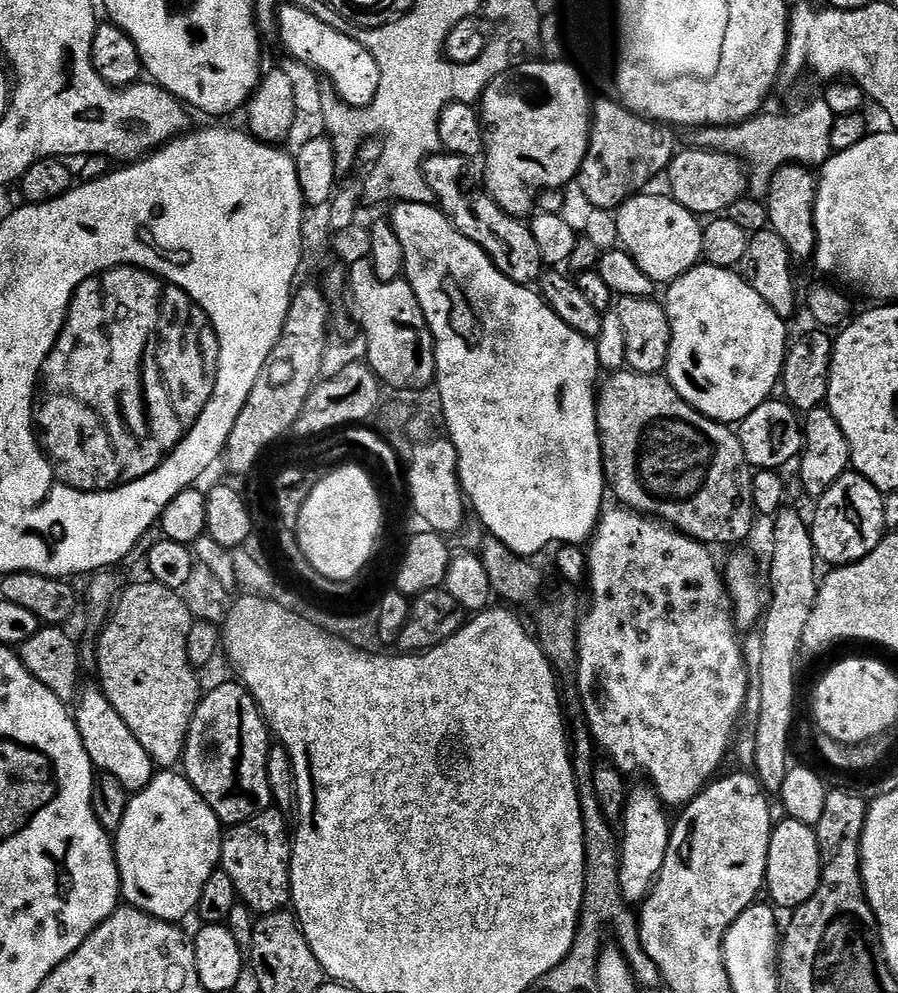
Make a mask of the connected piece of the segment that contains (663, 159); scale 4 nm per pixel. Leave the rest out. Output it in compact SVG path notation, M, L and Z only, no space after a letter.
M611 95L593 99L592 129L588 139L586 158L580 167L578 181L582 191L590 200L594 208L615 210L625 204L630 197L643 193L644 188L655 176L663 177L668 170L668 164L678 151L678 136L669 125L661 124L659 120L647 120L644 116L634 114L619 99Z

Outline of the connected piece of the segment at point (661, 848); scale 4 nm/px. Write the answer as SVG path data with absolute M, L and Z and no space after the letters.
M650 786L633 787L628 794L624 807L622 831L619 833L620 842L620 873L618 882L622 890L624 903L629 906L639 906L651 892L656 882L656 875L662 870L662 862L666 862L666 846L670 846L672 824L666 805L660 796Z

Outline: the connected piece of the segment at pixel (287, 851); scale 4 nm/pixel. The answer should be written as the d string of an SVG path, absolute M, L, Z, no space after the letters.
M279 810L260 812L257 816L251 816L246 822L231 825L223 833L220 841L220 868L226 874L230 874L230 882L234 882L237 897L256 914L287 909L292 899L293 837L290 835L290 824L288 828L284 820L287 820L285 813Z

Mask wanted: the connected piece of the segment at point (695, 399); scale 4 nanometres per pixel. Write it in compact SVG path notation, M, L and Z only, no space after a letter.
M701 262L686 274L667 285L668 321L670 322L670 354L666 375L678 394L703 416L729 426L739 425L751 412L758 410L777 391L780 371L784 369L784 354L788 351L789 325L766 302L758 290L745 282L739 271Z

